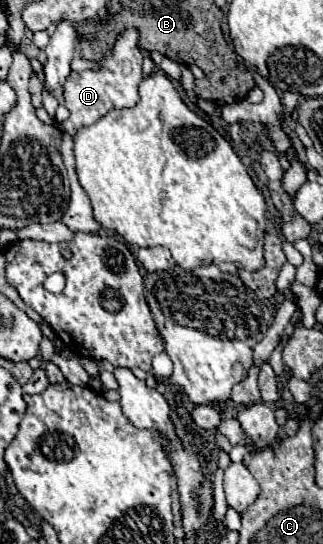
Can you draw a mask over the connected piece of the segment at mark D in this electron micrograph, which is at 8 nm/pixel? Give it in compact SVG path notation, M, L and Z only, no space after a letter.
M129 28L117 36L109 54L99 60L99 70L71 72L63 86L65 88L63 100L67 110L71 112L71 116L63 122L63 130L73 136L75 130L97 122L101 116L109 114L111 110L133 108L139 102L137 86L143 78L141 64L143 64L143 54L139 50L139 32L135 28Z

